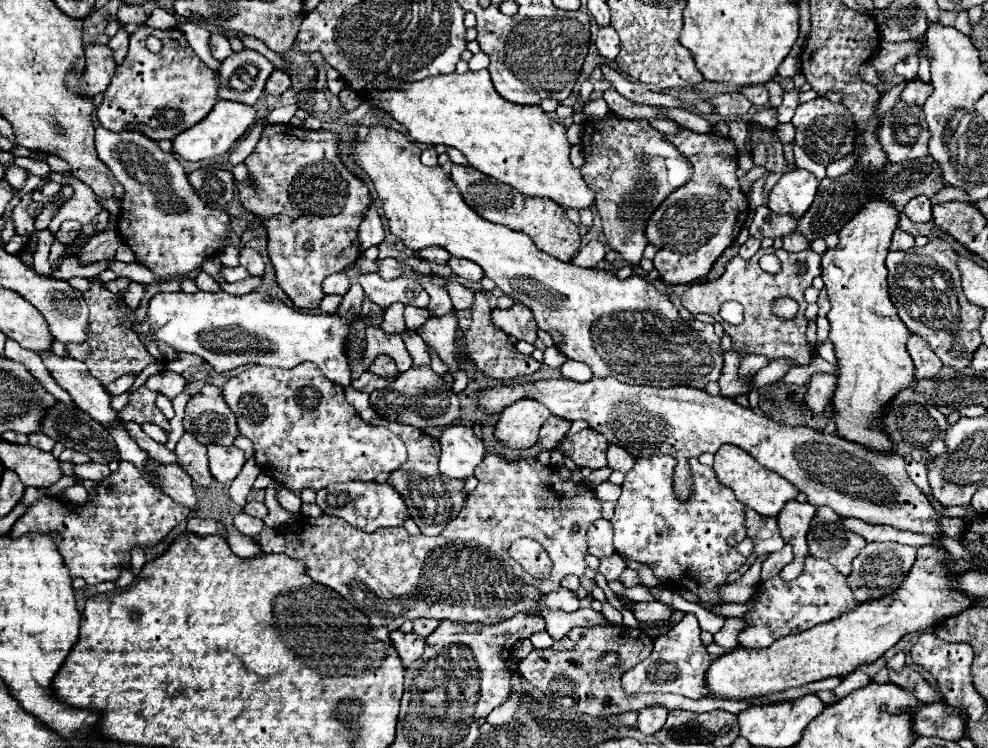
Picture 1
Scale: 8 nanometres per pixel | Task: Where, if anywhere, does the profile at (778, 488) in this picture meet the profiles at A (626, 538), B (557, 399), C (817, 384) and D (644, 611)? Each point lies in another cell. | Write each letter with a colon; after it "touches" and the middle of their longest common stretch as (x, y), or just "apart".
A: touches (727, 487)
B: touches (761, 464)
C: apart
D: apart

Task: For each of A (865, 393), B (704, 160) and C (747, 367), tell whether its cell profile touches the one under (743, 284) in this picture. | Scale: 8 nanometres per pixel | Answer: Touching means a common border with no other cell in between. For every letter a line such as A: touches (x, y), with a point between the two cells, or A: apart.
A: touches (821, 265)
B: touches (696, 281)
C: touches (758, 355)

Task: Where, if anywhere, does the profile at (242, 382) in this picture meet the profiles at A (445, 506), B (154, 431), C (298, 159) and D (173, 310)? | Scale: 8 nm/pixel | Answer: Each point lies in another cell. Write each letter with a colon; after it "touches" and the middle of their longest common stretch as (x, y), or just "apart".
A: touches (379, 424)
B: apart
C: apart
D: touches (301, 363)

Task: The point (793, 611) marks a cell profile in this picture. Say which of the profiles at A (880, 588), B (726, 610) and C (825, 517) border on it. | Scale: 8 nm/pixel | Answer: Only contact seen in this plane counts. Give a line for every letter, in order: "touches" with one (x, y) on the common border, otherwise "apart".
A: touches (851, 590)
B: touches (750, 608)
C: touches (828, 563)

